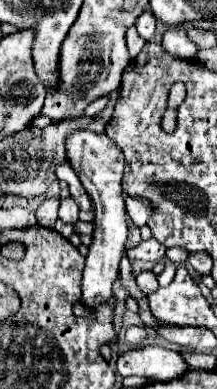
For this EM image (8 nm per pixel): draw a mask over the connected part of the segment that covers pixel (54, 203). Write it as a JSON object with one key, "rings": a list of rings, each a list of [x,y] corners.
{"rings":[[[49,198],[45,202],[39,204],[35,216],[37,216],[37,224],[43,228],[53,228],[55,220],[57,220],[57,210],[59,210],[59,200]]]}

